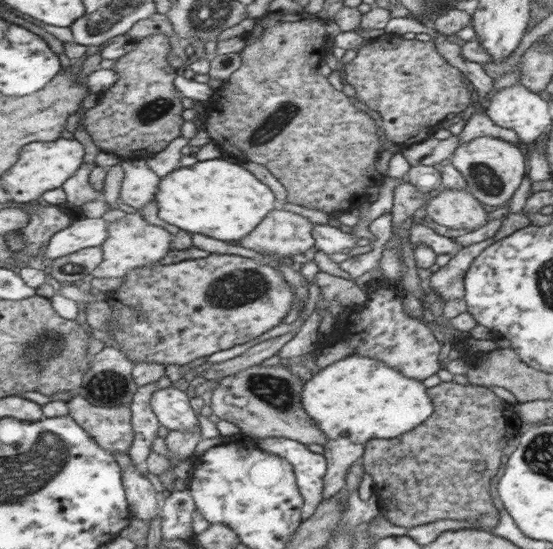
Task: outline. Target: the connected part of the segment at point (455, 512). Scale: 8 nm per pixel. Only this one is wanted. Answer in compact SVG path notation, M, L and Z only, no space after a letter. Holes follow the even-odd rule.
M440 382L429 388L433 408L431 417L423 423L398 438L369 439L365 443L361 455L364 471L372 477L372 483L379 488L385 488L383 500L385 504L379 506L378 512L383 518L387 518L395 526L411 528L420 524L433 522L439 519L467 520L471 526L497 526L499 512L493 508L493 492L489 492L491 477L499 475L505 467L505 448L509 448L509 438L517 434L521 418L513 411L513 404L499 399L490 388L471 385L457 384L455 382ZM483 462L485 469L481 472L473 470L473 465ZM377 466L391 466L391 472L377 472Z

